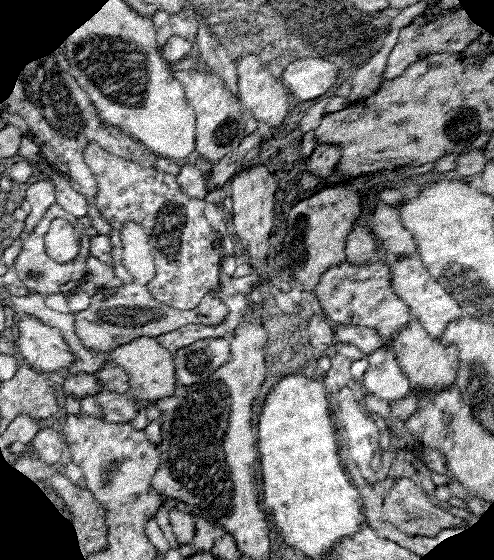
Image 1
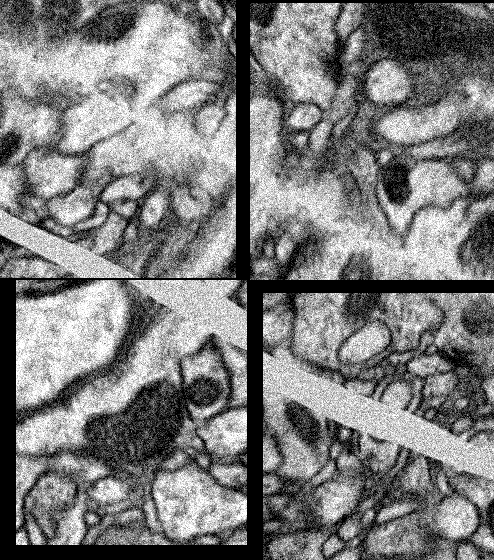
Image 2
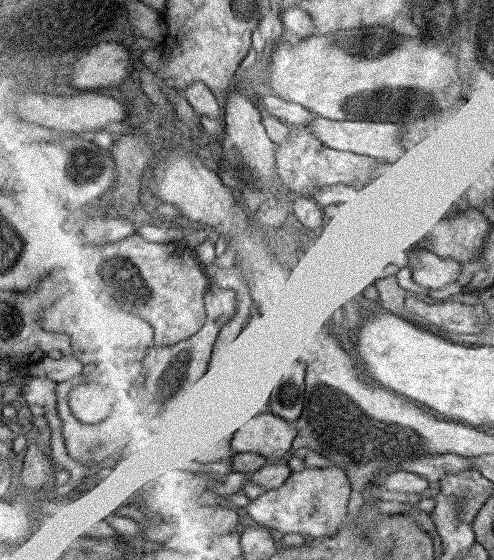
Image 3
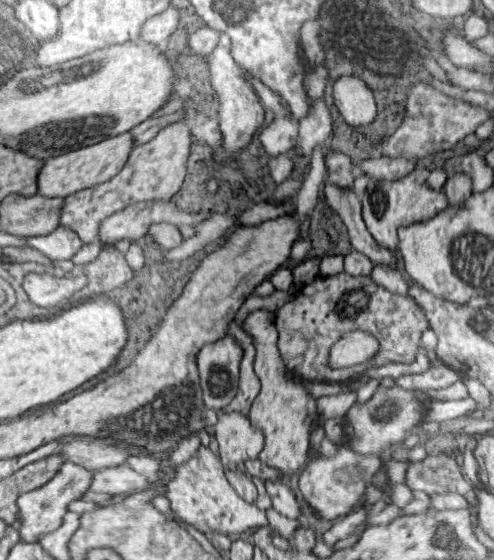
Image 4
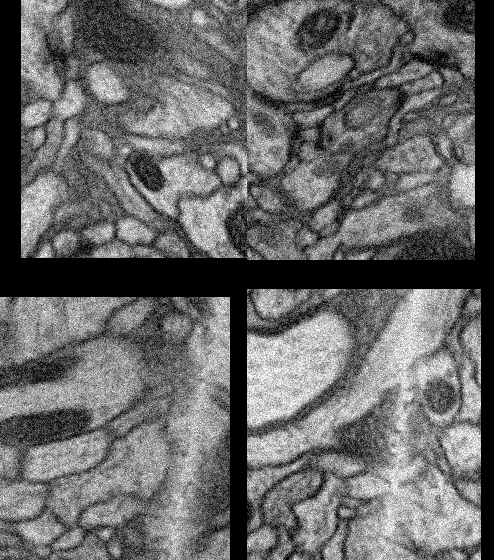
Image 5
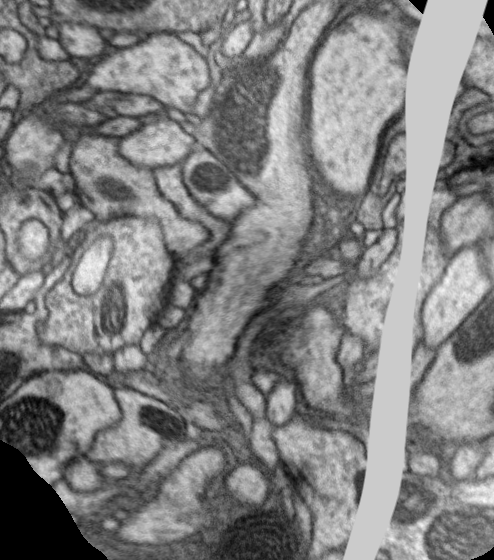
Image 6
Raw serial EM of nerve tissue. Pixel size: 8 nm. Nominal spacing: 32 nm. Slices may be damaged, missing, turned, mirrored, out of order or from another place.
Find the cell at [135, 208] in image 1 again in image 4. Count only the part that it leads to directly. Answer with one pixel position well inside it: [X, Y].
[324, 310]

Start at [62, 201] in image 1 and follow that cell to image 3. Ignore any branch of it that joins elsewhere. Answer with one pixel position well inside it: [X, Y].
[61, 370]

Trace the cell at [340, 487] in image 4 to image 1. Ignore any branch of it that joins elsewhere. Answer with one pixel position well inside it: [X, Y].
[41, 346]

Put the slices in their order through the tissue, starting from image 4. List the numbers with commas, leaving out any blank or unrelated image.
4, 5, 6, 2, 3, 1

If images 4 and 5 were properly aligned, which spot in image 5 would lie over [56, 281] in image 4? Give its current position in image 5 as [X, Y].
[280, 293]

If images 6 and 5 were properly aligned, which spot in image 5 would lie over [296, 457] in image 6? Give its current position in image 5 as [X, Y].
[50, 72]

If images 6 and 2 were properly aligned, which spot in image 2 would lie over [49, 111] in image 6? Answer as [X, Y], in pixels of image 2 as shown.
[311, 517]

